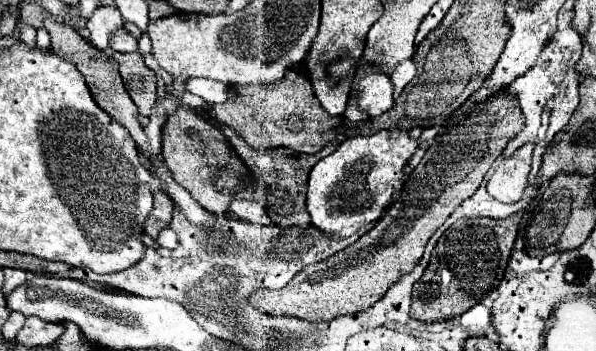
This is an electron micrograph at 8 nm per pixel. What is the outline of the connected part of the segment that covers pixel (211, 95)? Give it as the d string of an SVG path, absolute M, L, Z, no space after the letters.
M189 79L187 81L187 91L193 95L199 95L201 99L205 99L207 103L223 103L229 95L229 87L221 81L213 81L213 79Z

